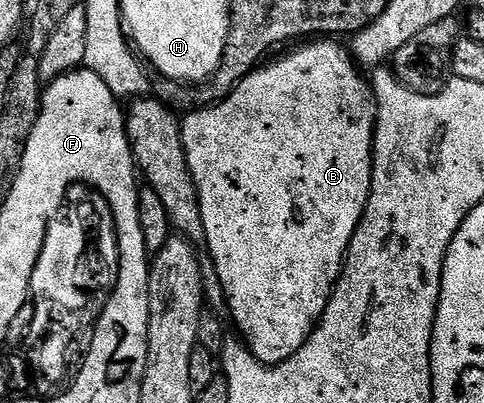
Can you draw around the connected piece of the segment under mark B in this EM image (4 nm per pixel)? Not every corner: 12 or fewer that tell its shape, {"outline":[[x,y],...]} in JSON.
{"outline":[[312,40],[182,118],[203,245],[264,366],[324,315],[374,99]]}

